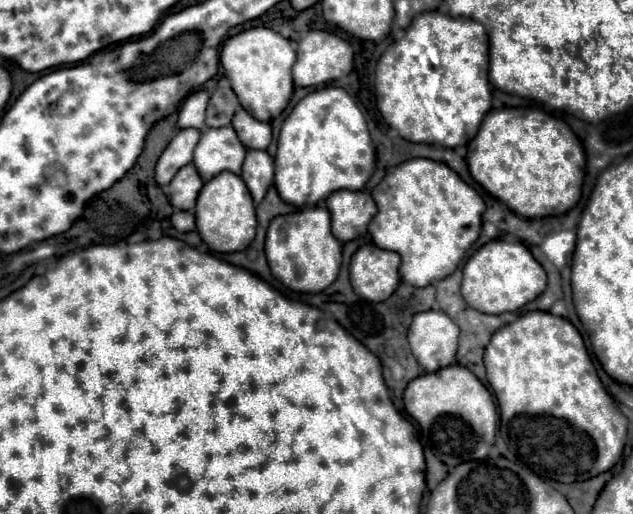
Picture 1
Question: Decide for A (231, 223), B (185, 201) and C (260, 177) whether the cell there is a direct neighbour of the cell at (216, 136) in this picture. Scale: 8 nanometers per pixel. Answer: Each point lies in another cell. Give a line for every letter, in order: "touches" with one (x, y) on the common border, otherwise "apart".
A: touches (222, 171)
B: touches (198, 171)
C: touches (243, 161)

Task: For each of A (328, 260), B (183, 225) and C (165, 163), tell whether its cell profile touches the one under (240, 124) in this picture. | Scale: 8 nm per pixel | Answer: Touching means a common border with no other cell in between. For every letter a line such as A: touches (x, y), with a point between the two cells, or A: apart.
A: apart
B: apart
C: apart

